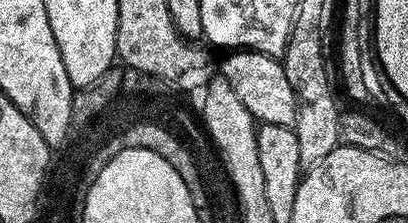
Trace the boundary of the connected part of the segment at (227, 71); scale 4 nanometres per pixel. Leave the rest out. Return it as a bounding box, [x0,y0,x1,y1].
[220,49,297,127]

